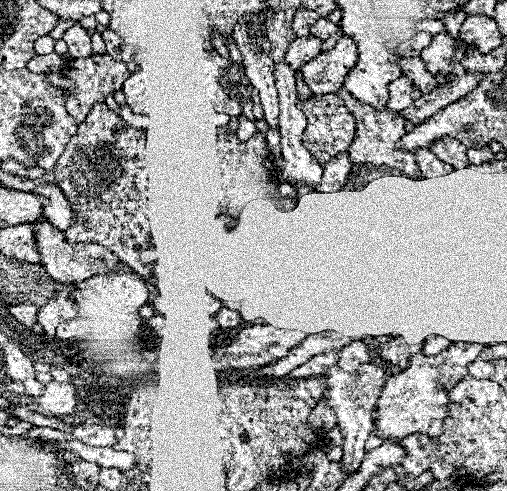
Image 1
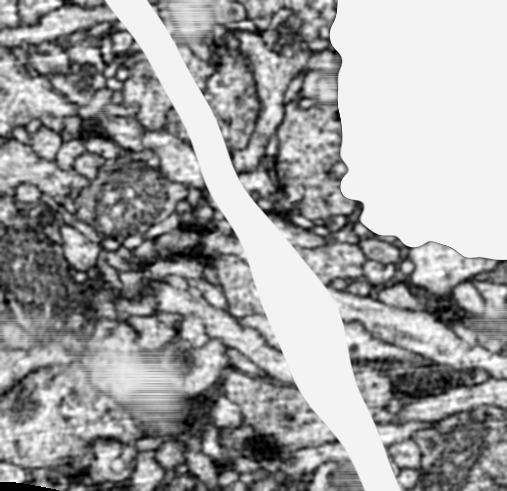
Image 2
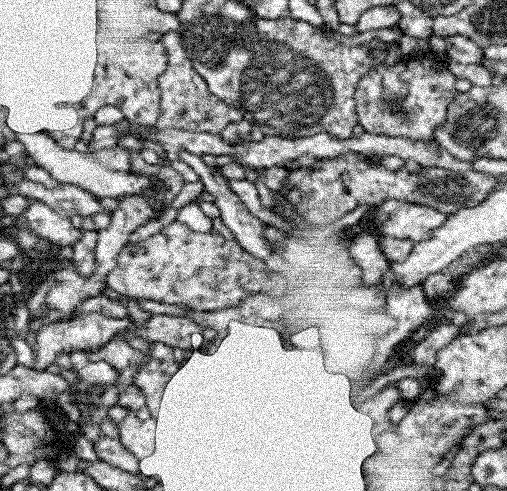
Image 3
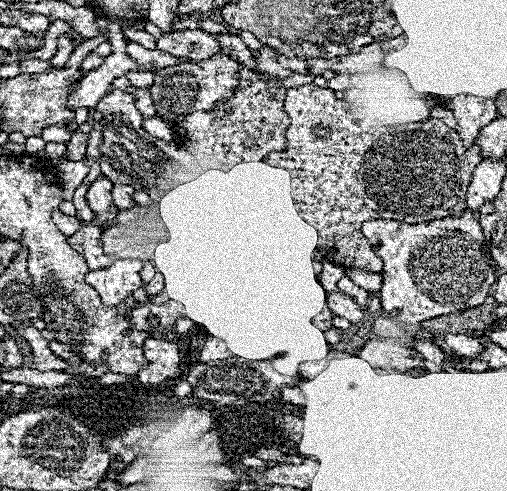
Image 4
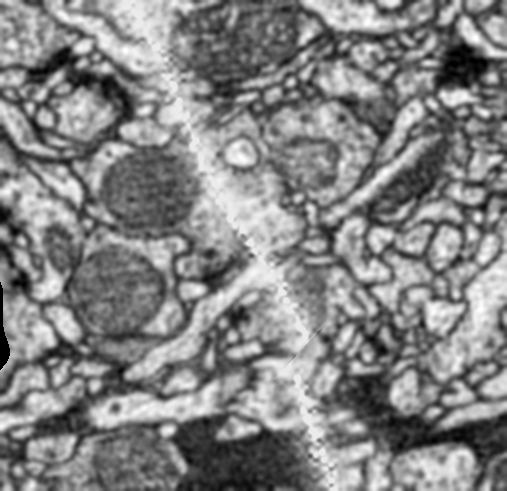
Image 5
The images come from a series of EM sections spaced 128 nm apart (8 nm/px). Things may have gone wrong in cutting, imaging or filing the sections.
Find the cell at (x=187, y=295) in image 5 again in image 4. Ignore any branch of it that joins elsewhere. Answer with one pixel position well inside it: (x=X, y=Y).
(x=372, y=282)

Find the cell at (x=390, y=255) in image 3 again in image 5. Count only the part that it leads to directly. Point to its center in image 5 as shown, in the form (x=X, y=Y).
(x=55, y=234)

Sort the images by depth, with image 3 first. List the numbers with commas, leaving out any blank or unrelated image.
3, 1, 2, 4, 5

